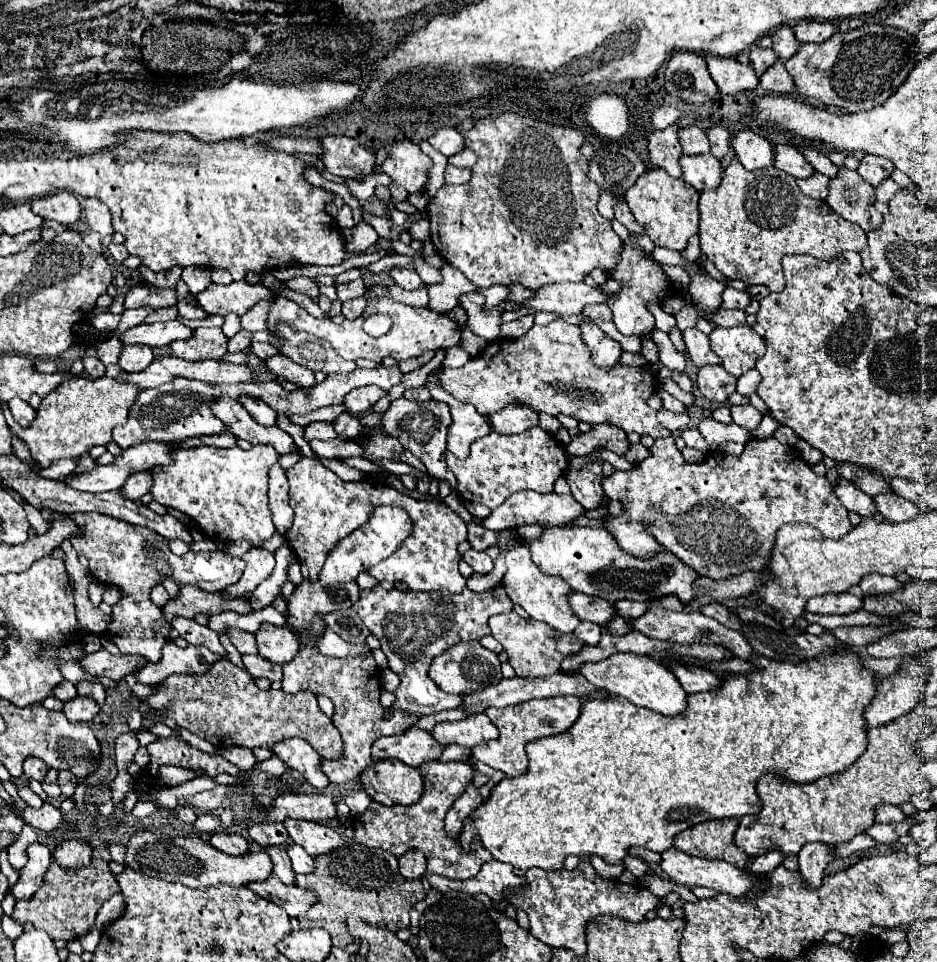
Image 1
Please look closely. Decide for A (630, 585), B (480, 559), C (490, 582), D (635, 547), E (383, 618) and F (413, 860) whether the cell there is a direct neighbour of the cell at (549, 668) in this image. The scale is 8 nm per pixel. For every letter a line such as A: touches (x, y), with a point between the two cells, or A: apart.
A: apart
B: apart
C: apart
D: apart
E: touches (495, 615)
F: apart

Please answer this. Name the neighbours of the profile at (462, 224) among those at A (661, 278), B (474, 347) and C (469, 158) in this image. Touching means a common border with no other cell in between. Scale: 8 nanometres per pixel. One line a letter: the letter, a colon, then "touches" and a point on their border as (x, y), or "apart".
A: touches (618, 260)
B: apart
C: touches (474, 153)

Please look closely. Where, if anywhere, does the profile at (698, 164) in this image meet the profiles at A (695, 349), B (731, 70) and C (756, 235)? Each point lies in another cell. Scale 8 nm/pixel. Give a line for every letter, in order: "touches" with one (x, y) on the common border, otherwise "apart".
A: apart
B: apart
C: touches (718, 184)

